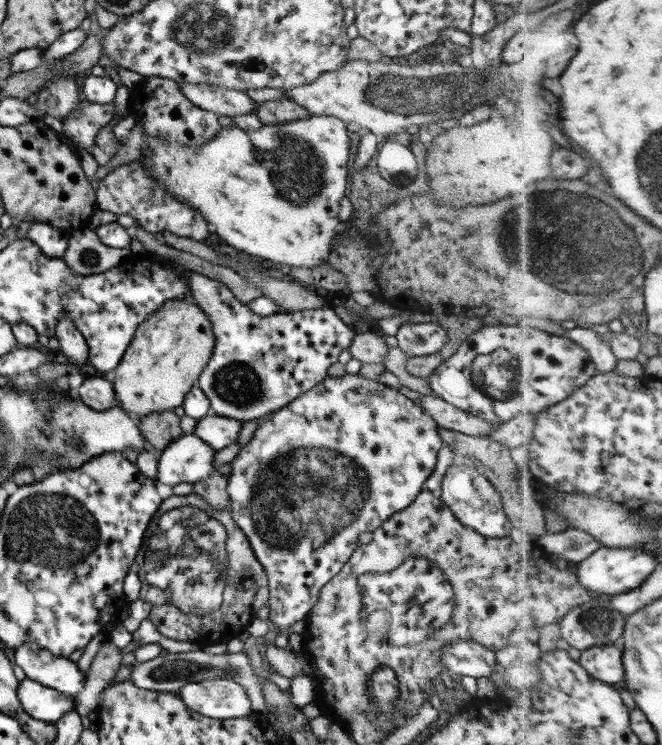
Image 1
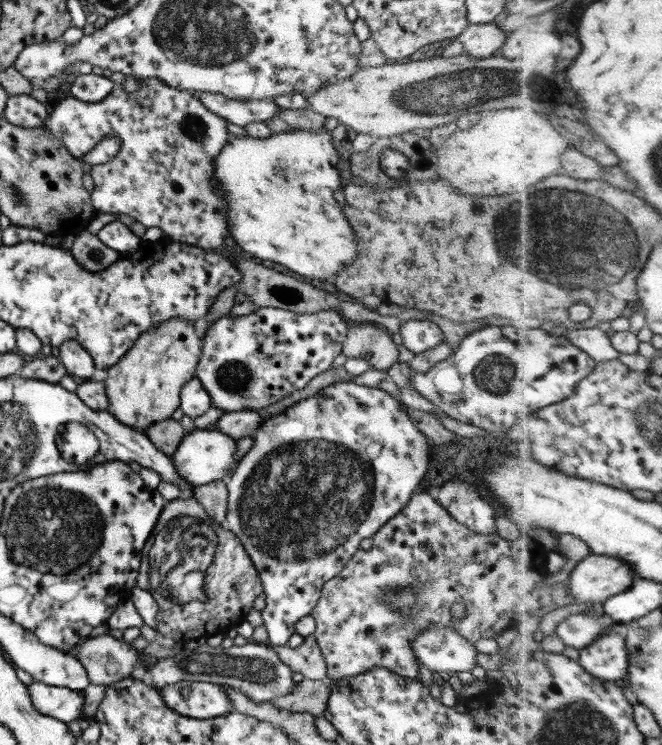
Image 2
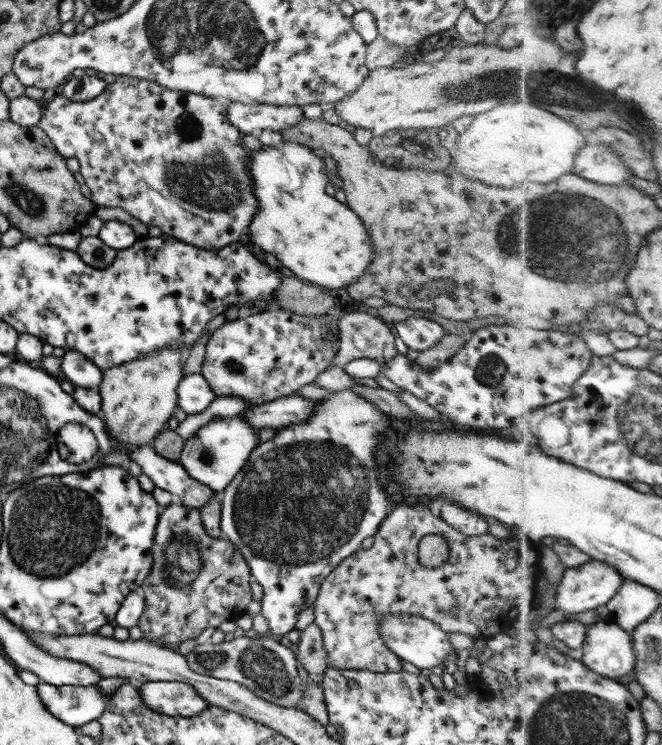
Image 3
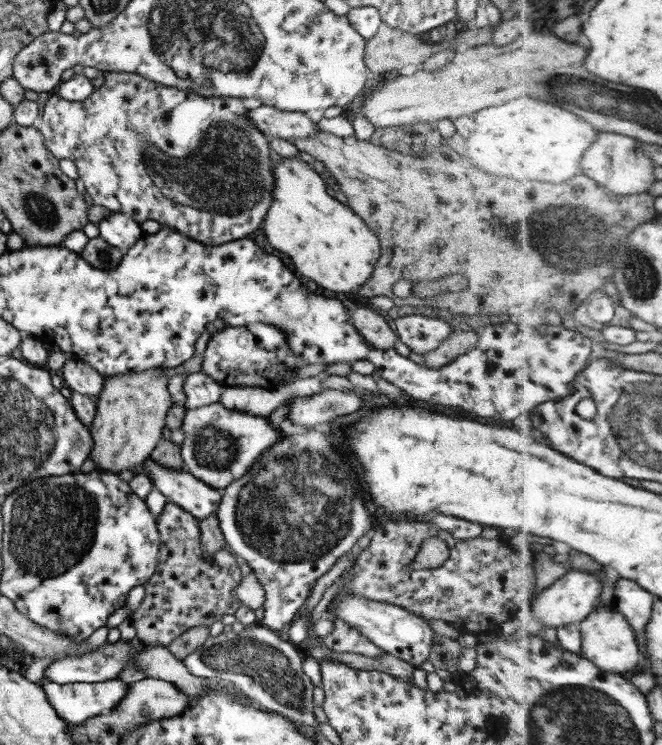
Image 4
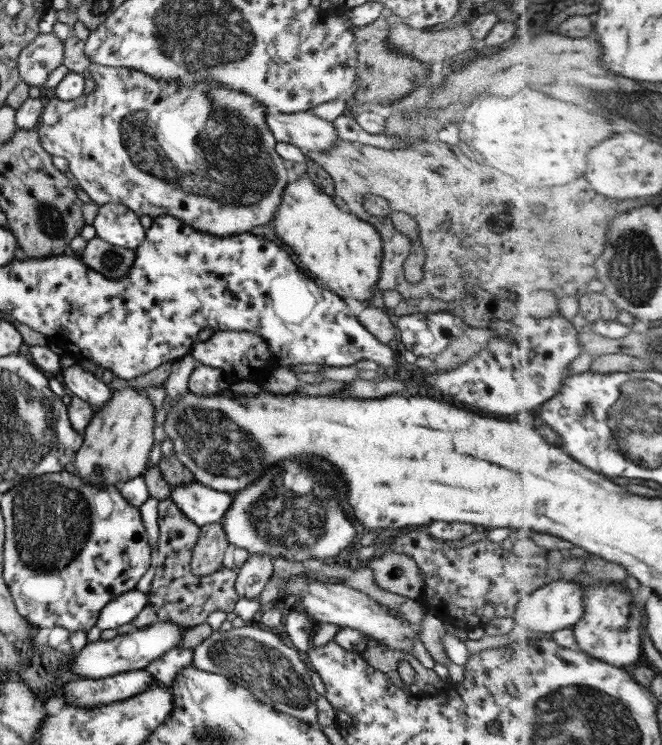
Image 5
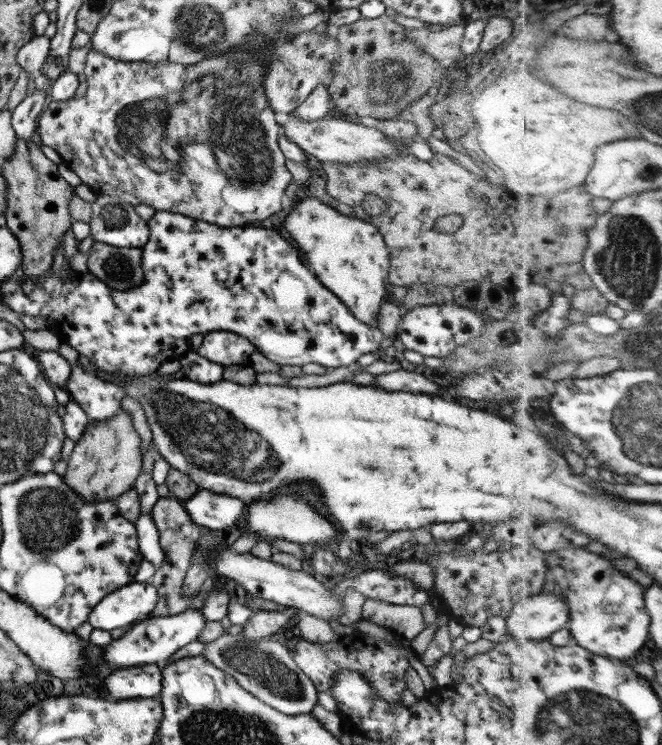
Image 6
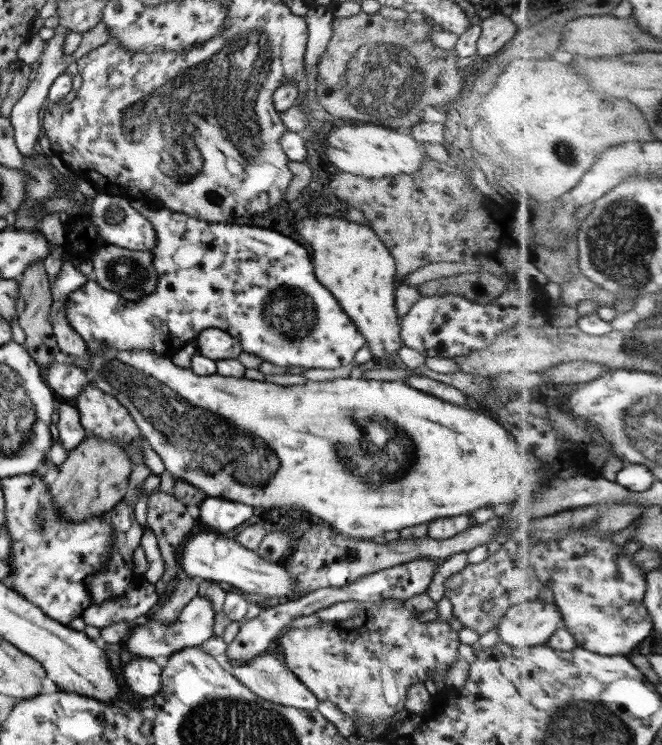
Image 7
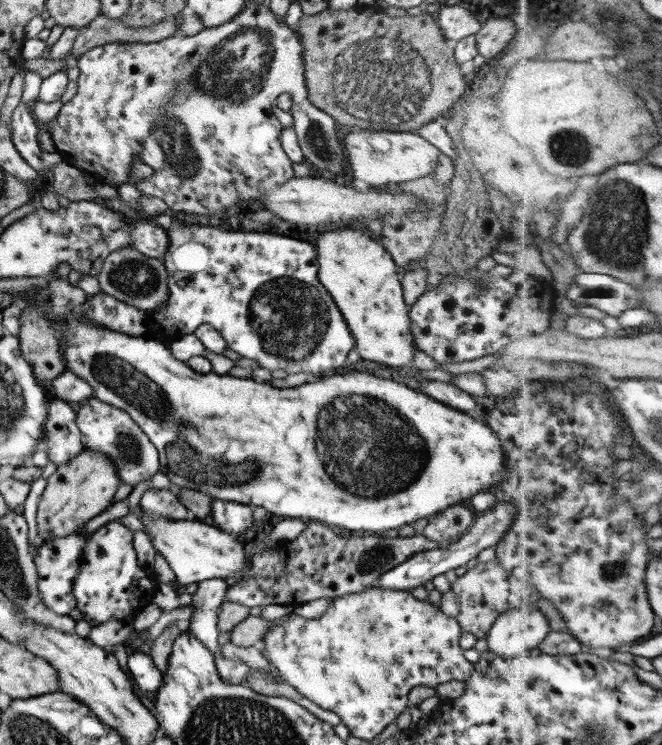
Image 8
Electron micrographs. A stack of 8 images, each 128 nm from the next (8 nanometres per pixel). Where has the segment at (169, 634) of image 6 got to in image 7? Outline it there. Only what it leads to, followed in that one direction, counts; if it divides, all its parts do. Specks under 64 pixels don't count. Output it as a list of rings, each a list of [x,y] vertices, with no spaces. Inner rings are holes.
[[[196,595],[191,602],[188,602],[188,605],[182,610],[176,621],[164,623],[155,614],[152,614],[146,624],[133,626],[130,636],[126,641],[126,652],[129,652],[132,656],[130,659],[146,658],[154,661],[158,656],[166,658],[166,656],[170,656],[172,653],[182,650],[182,648],[200,646],[203,642],[212,638],[214,636],[214,617],[216,617],[216,612],[212,609],[211,603],[204,598],[206,597]]]

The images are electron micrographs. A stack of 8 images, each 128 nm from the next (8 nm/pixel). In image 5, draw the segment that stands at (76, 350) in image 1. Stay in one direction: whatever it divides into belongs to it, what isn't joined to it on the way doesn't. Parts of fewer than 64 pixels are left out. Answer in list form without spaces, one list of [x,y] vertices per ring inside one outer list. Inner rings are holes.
[[[78,364],[62,370],[59,378],[69,394],[88,402],[95,410],[101,408],[112,397],[113,390],[100,376],[87,372]]]

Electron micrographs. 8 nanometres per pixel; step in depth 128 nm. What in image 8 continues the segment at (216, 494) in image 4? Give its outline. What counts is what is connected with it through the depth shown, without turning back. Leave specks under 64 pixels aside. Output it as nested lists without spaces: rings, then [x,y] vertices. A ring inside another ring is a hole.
[[[214,499],[210,508],[213,524],[224,532],[237,536],[240,532],[250,531],[254,525],[254,507],[251,505]]]

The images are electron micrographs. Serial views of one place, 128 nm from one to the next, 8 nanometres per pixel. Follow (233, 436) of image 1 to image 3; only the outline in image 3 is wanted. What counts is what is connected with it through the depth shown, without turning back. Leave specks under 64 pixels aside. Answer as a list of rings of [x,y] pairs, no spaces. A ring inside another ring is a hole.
[[[295,394],[273,402],[254,405],[239,417],[258,431],[262,428],[280,428],[306,421],[314,413],[315,404],[316,401],[308,401]]]

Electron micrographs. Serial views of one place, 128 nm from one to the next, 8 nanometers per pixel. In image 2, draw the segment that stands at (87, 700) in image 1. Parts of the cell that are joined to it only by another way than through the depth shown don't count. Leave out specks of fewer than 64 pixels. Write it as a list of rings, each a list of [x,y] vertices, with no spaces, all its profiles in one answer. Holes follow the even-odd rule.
[[[110,633],[93,638],[84,638],[82,642],[78,642],[74,646],[73,650],[75,649],[77,653],[74,656],[86,669],[90,684],[96,684],[96,686],[106,686],[126,677],[139,676],[140,671],[150,669],[156,661],[152,656],[148,658],[141,656],[142,650],[136,650],[132,644],[128,644],[122,639],[114,638]]]

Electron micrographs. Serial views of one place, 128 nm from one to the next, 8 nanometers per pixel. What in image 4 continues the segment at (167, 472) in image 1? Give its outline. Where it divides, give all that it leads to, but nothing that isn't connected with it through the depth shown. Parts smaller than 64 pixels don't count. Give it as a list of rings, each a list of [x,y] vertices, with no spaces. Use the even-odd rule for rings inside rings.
[[[220,402],[194,410],[185,409],[180,426],[184,431],[184,442],[180,445],[182,470],[212,488],[225,489],[232,481],[240,479],[267,448],[286,438],[287,432],[282,428],[276,430],[270,418],[224,409]]]

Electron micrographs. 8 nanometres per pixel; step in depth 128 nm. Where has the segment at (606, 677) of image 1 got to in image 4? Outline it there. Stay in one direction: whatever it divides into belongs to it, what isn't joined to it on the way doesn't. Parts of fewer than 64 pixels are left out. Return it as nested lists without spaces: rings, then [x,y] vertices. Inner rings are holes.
[[[613,604],[612,606],[598,606],[593,614],[581,623],[583,634],[583,652],[594,664],[604,668],[606,672],[626,674],[632,670],[644,667],[646,658],[637,638],[632,624],[628,623],[626,616]]]

